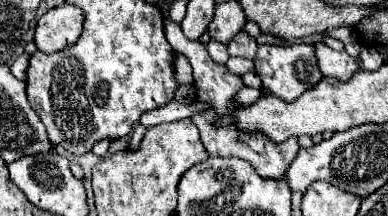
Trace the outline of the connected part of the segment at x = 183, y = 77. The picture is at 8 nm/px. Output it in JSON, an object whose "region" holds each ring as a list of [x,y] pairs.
{"region":[[[174,54],[174,76],[178,86],[192,84],[192,66],[184,54]]]}

